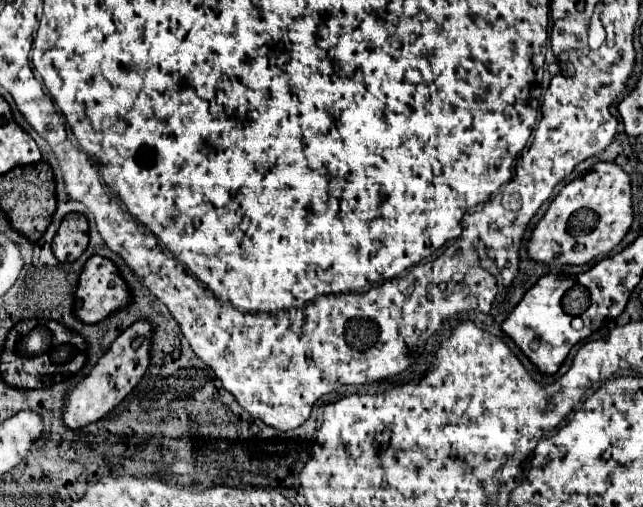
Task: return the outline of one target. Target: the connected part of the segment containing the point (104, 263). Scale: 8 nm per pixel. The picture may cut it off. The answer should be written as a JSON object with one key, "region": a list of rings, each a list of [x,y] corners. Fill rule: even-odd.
{"region":[[[102,256],[88,258],[88,262],[84,264],[84,268],[80,272],[78,288],[76,288],[74,296],[76,296],[74,316],[84,324],[96,324],[130,302],[130,290],[128,290],[126,282],[120,278],[116,266],[108,258],[102,258]]]}

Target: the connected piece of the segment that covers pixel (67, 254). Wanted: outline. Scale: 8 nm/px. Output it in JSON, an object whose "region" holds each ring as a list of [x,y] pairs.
{"region":[[[68,214],[54,240],[52,240],[52,252],[62,262],[72,262],[80,258],[80,254],[88,246],[88,222],[80,214]]]}

